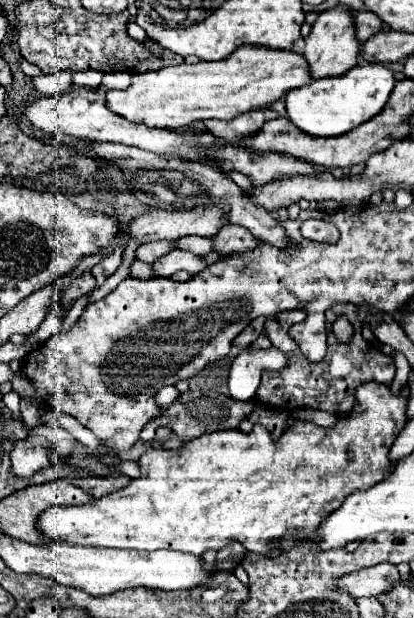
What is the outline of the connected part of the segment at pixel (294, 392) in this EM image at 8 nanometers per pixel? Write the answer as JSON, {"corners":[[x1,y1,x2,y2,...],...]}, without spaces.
{"corners":[[290,311,282,312,277,316,271,316,266,318,263,332,268,335,271,345,283,350,288,355,288,365,280,371,278,377,272,377,272,371,266,371,262,375,262,383,256,391,256,397,260,403,264,405,272,405,276,409,286,409,286,411,292,411,292,409,304,409,304,407,314,407,314,409,322,409,322,411,330,411,330,413,336,413,336,415,346,415,346,411,352,411,352,405,354,405,354,389,364,383,364,381,380,381,380,383,392,383,394,379,394,373,396,373,396,367,392,363,392,357,390,355,384,355,380,349,374,347,374,353,370,349,370,345,362,339,358,339,360,333,354,335,352,343,350,345,340,345,336,341,334,335,328,335,328,353,324,357,322,363,308,363,308,359,301,353,298,345,288,335,288,329,293,325,289,319]]}

